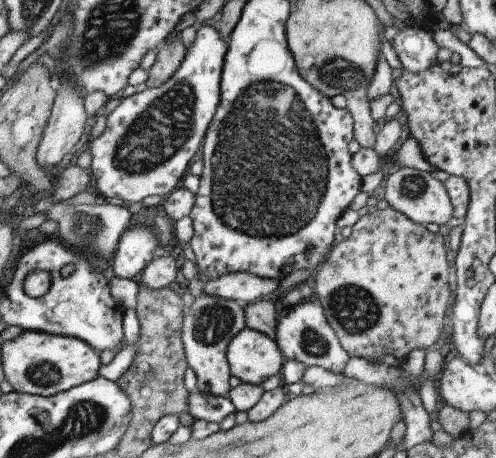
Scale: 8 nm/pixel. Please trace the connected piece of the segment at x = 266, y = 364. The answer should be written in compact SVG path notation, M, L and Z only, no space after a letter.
M247 327L229 342L225 358L231 375L254 385L273 375L280 376L285 361L273 339Z

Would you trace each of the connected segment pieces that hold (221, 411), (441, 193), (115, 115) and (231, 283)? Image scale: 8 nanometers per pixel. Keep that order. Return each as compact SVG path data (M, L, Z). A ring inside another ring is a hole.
M197 390L191 391L187 396L187 406L187 413L193 421L201 419L219 423L235 411L227 396L200 396Z
M398 168L387 175L383 187L383 199L387 202L388 207L394 208L413 222L419 224L433 222L440 225L442 230L447 229L446 222L449 222L449 218L452 216L452 208L444 184L433 178L430 173L414 168Z
M197 24L195 38L184 50L185 56L173 76L161 86L146 88L142 92L125 96L107 116L103 132L97 138L91 137L88 145L91 152L89 168L93 178L92 185L97 188L101 200L139 205L145 196L164 196L181 184L186 175L187 164L192 162L195 152L198 151L199 142L204 137L207 125L219 104L219 81L227 49L228 42L221 40L216 24Z
M247 272L227 273L219 278L207 280L204 290L207 296L233 300L240 304L257 301L261 296L277 290L278 281L259 278Z

